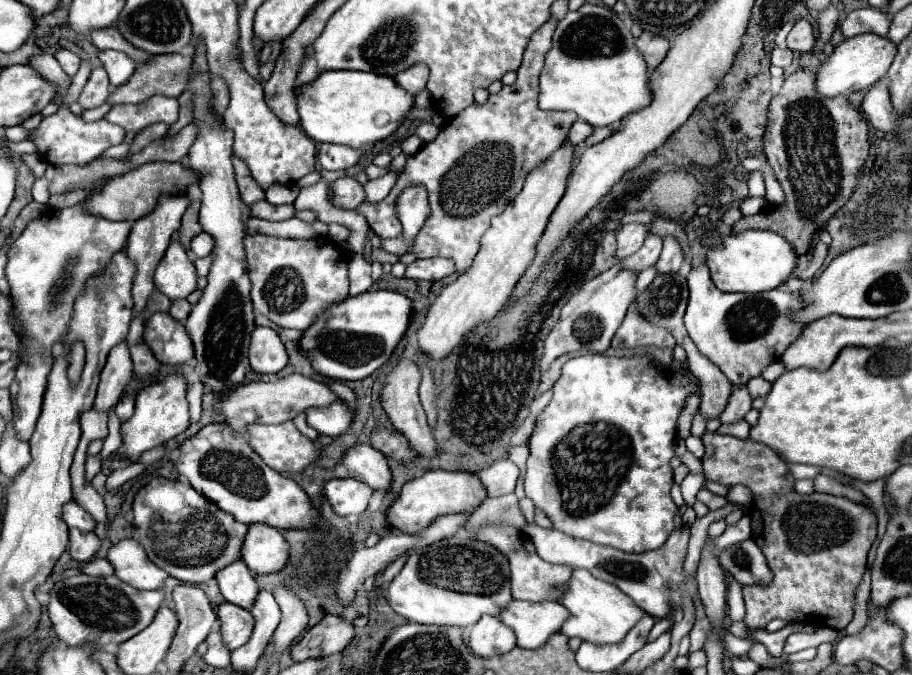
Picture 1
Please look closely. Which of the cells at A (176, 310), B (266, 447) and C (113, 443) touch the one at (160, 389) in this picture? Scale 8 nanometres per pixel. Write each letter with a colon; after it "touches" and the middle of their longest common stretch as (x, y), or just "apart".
A: apart
B: apart
C: touches (120, 439)

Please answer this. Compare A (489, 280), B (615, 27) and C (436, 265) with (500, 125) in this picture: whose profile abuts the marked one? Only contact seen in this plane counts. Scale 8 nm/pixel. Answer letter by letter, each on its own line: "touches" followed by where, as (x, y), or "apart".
A: touches (509, 202)
B: touches (539, 77)
C: touches (442, 257)

